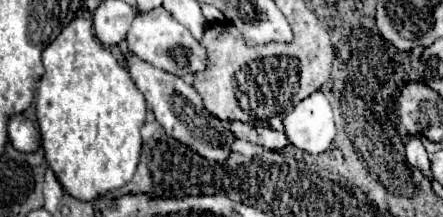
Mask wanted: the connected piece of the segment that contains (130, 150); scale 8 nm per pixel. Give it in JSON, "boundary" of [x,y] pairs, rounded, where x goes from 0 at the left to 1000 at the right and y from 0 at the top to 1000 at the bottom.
{"boundary":[[[172,78],[144,143],[95,235],[99,346],[81,419],[81,530],[95,613],[104,742],[144,880],[181,926],[208,926],[244,880],[271,871],[307,788],[316,733],[316,585],[330,548],[325,438],[302,392],[293,336],[271,300],[248,217],[235,217],[208,143],[208,97]]]}

